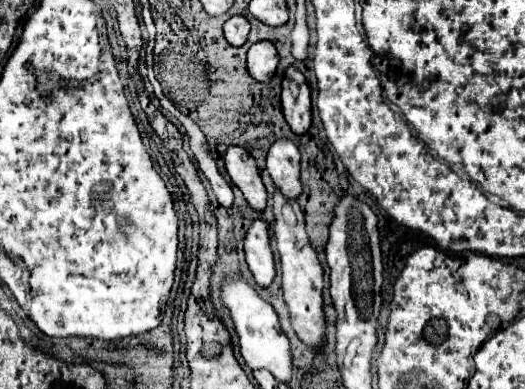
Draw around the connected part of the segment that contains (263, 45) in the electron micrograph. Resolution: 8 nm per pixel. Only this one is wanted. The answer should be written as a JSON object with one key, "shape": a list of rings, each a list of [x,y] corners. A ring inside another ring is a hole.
{"shape":[[[260,41],[248,49],[248,73],[256,81],[270,81],[276,71],[276,65],[278,53],[276,47],[272,47],[272,43]]]}

